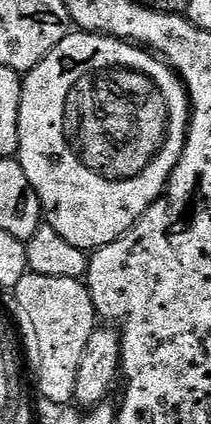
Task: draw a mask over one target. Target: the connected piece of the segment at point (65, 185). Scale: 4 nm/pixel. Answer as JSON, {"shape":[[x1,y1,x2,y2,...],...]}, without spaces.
{"shape":[[84,30,70,31,67,38,63,38,63,42,59,42,59,46,55,46,55,50,51,50,36,64,32,70,24,77,21,86,21,105,19,106,19,146,17,147,16,159,21,161,23,170,29,179,29,187,36,192,41,199,41,207,43,209,44,219,51,227,58,231,58,234,67,240,73,247,82,248,84,250,96,250,107,246,111,242,115,242,127,230,131,230,131,226,139,219,146,210,161,197,165,191,165,185,169,183,169,175,172,174,174,166,179,162,179,158,185,149,185,139,189,134,189,124,165,124,165,104,161,104,161,96,157,96,157,88,153,88,153,84,149,84,149,80,145,80,145,76,141,76,141,68,161,68,166,64,164,59,158,58,152,51,146,50,144,47,138,46,127,40,120,40,115,36,102,36,99,32,87,32]]}

